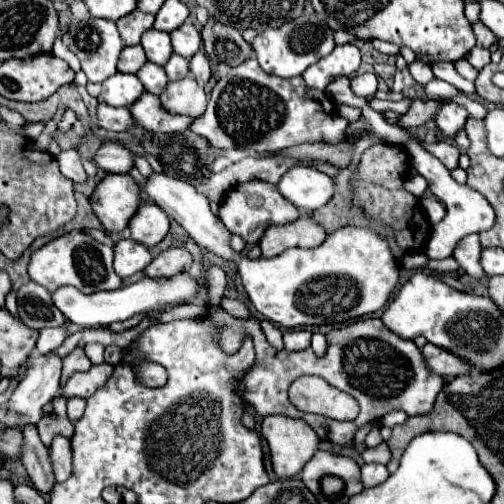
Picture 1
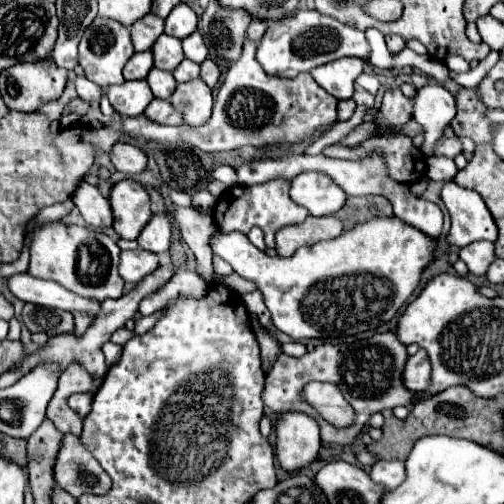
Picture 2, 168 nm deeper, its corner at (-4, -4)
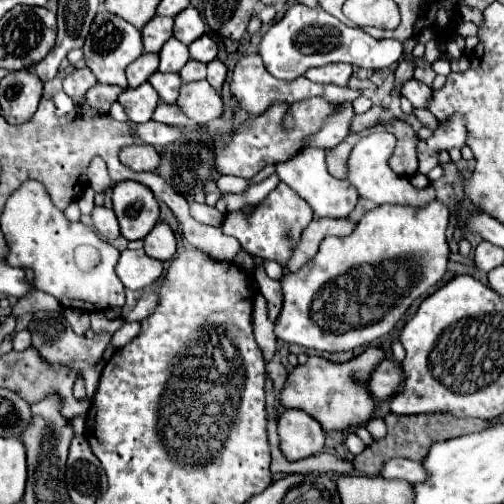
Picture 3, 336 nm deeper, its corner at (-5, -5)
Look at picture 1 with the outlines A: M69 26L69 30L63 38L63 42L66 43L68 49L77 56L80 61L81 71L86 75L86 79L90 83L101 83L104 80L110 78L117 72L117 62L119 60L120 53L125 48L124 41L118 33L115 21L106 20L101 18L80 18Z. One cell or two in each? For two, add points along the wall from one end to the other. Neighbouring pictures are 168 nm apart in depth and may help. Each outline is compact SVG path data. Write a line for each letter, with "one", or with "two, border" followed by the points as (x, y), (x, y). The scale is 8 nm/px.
A: one

